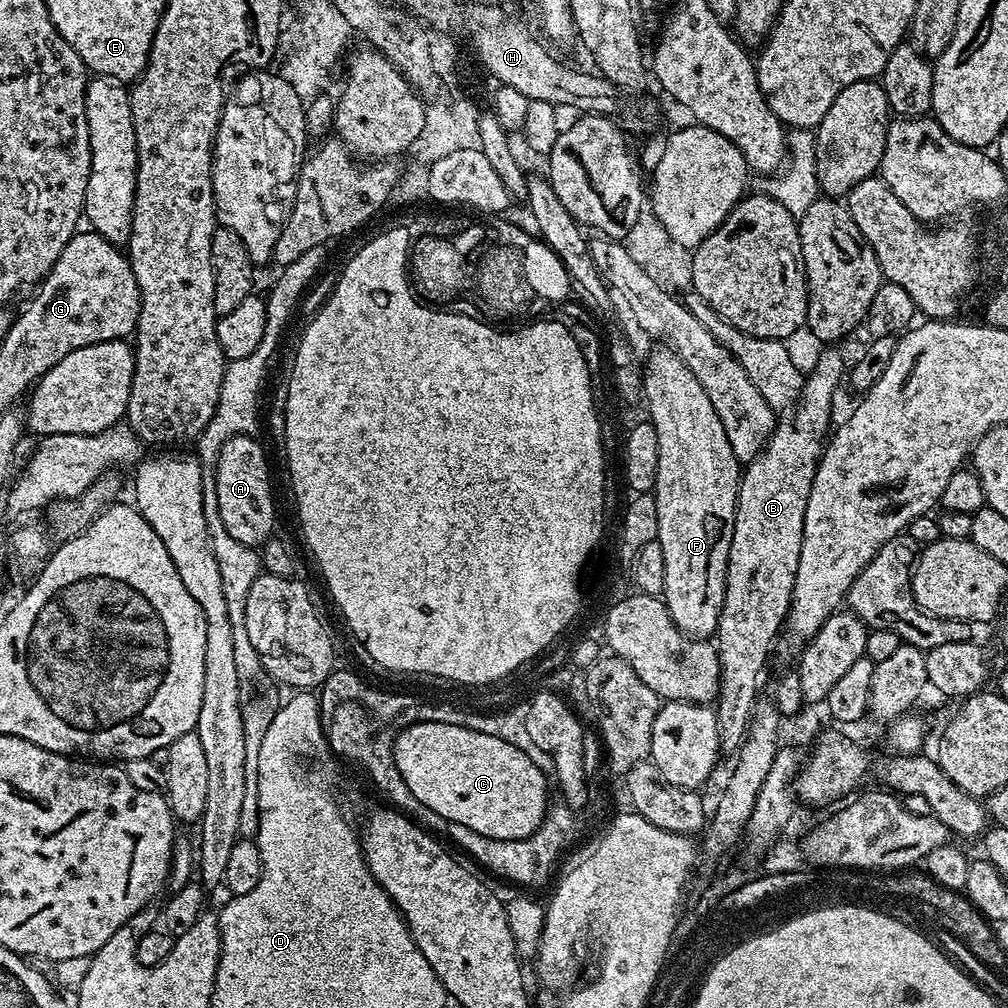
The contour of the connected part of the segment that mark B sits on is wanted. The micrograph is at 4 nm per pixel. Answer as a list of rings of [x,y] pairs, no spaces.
[[[836,352],[822,353],[812,373],[805,375],[798,403],[777,423],[768,445],[747,461],[740,477],[722,614],[714,633],[716,651],[720,654],[720,694],[714,711],[720,731],[720,751],[724,754],[739,753],[744,743],[757,707],[756,691],[760,688],[764,663],[788,619],[798,558],[802,554],[806,502],[830,432],[832,399],[845,376],[843,358]]]

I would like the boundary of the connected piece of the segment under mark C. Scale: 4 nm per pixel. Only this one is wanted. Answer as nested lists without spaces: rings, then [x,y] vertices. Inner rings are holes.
[[[446,722],[409,723],[407,727],[397,734],[396,741],[394,739],[391,741],[390,747],[394,762],[406,782],[410,794],[414,794],[414,798],[418,798],[418,802],[422,802],[422,806],[430,806],[430,810],[434,810],[434,814],[438,814],[458,826],[466,826],[470,830],[474,830],[474,834],[482,834],[486,838],[494,838],[495,840],[521,840],[530,834],[534,834],[544,825],[545,819],[550,812],[548,780],[544,777],[547,775],[545,769],[539,768],[525,752],[518,750],[518,746],[514,746],[502,738],[494,738],[494,734],[482,734],[478,730],[470,730],[466,726],[450,726]]]

